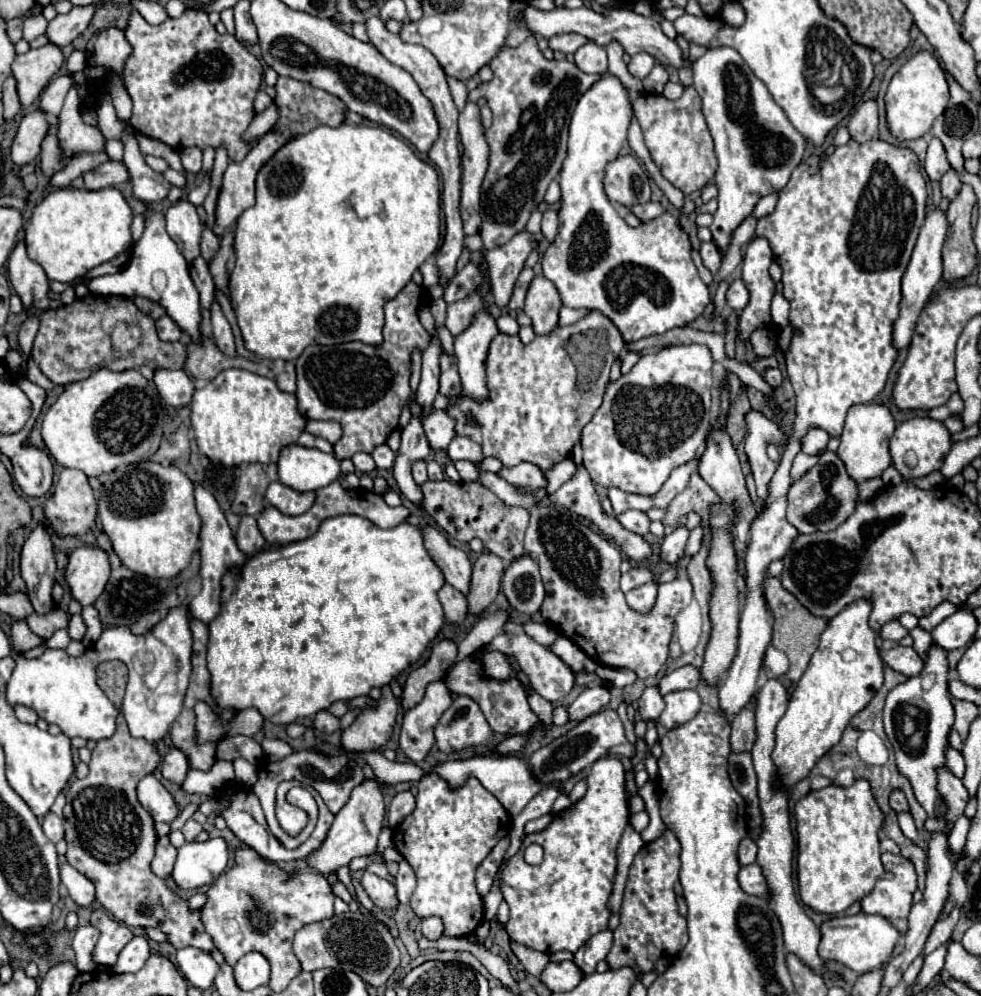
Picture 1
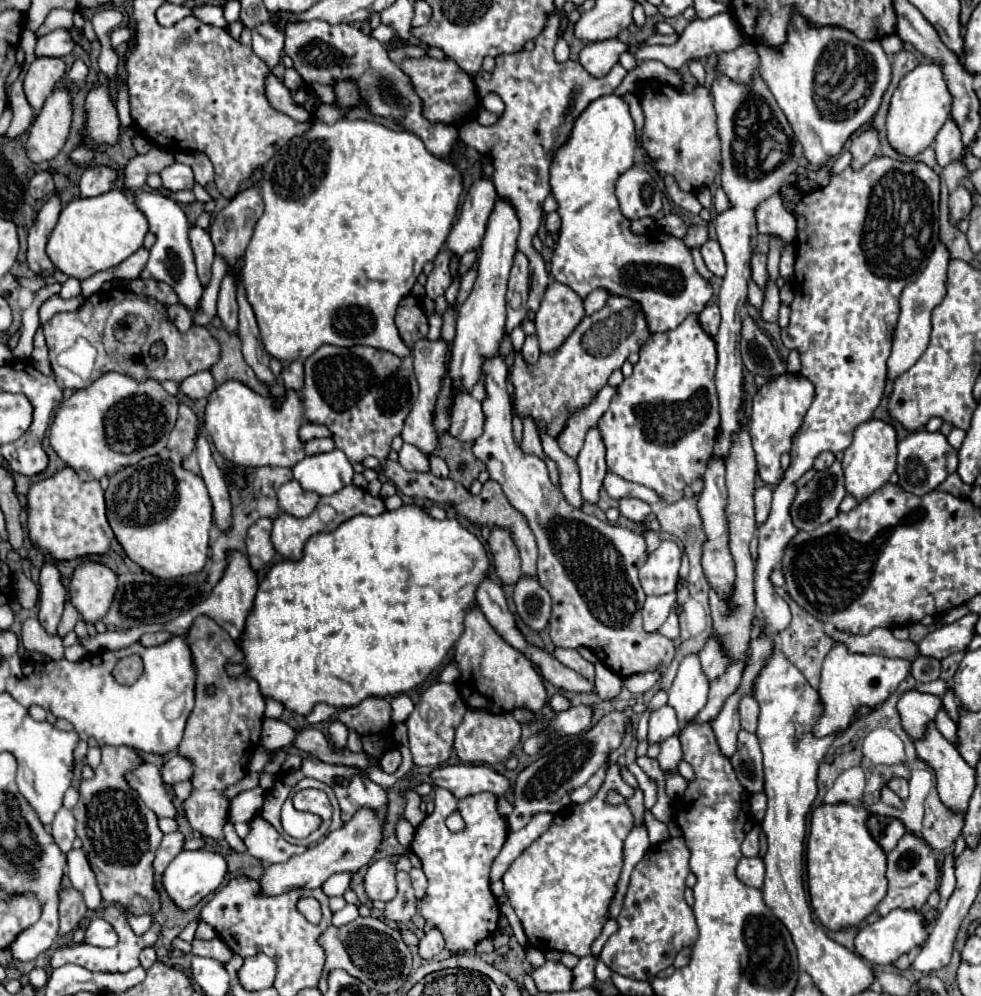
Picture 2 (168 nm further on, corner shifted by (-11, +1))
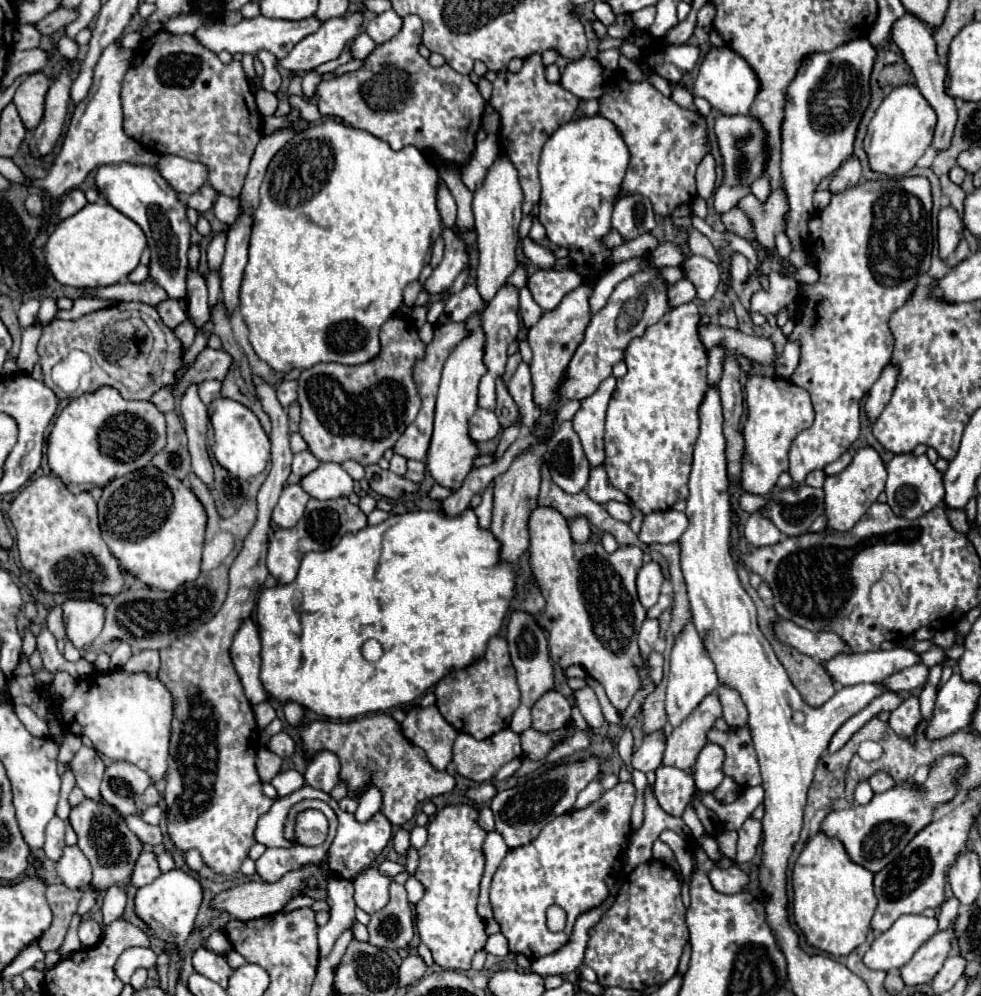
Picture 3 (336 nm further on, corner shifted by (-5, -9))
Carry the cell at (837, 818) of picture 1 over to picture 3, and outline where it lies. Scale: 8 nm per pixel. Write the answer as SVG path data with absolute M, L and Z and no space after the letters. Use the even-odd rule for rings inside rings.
M818 832L806 844L792 870L792 916L808 946L832 956L848 956L866 942L870 920L876 910L872 878L872 872L848 860L840 840L826 838Z

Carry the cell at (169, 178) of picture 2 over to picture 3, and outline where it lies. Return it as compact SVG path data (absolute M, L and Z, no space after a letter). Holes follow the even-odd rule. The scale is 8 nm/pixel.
M164 154L160 156L158 170L162 176L180 192L198 192L204 184L208 184L208 168L202 162L190 162L186 158Z

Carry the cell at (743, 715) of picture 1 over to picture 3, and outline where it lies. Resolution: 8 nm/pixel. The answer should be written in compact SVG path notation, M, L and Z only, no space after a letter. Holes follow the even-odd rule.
M718 684L716 694L718 694L718 698L720 698L722 716L724 716L724 720L728 722L728 726L740 728L740 724L746 724L746 722L748 722L748 710L746 710L746 706L744 706L738 690L728 688L728 686L724 686L724 684Z

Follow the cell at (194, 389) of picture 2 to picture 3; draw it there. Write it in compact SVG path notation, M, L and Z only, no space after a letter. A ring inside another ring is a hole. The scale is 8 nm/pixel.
M206 380L206 382L200 384L200 398L204 400L206 406L208 406L214 398L218 398L220 388L222 388L222 384L220 384L218 380Z

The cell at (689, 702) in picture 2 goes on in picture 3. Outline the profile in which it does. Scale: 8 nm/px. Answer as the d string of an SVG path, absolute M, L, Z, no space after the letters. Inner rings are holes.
M688 622L674 638L674 646L670 652L670 674L668 674L668 688L666 688L666 714L670 724L678 726L682 720L686 720L688 714L704 700L704 696L716 690L716 684L718 684L716 668L706 652L704 638L696 630L694 622Z

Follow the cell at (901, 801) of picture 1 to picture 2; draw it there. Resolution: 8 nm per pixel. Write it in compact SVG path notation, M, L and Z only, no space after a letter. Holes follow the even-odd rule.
M892 778L892 780L888 782L888 788L890 788L892 792L896 792L902 800L908 798L908 780L904 780L904 778Z

